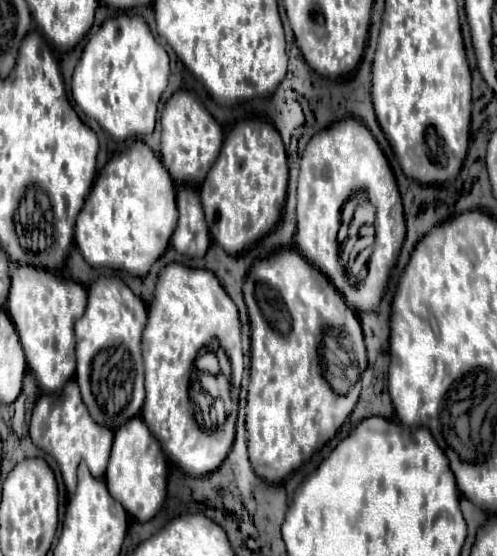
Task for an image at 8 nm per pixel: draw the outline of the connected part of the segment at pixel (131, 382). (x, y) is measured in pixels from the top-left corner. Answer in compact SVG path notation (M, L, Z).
M99 277L87 289L89 303L85 313L75 321L77 337L77 373L83 403L91 417L109 429L137 417L143 407L143 357L139 351L141 333L147 319L143 301L125 285L121 277Z

